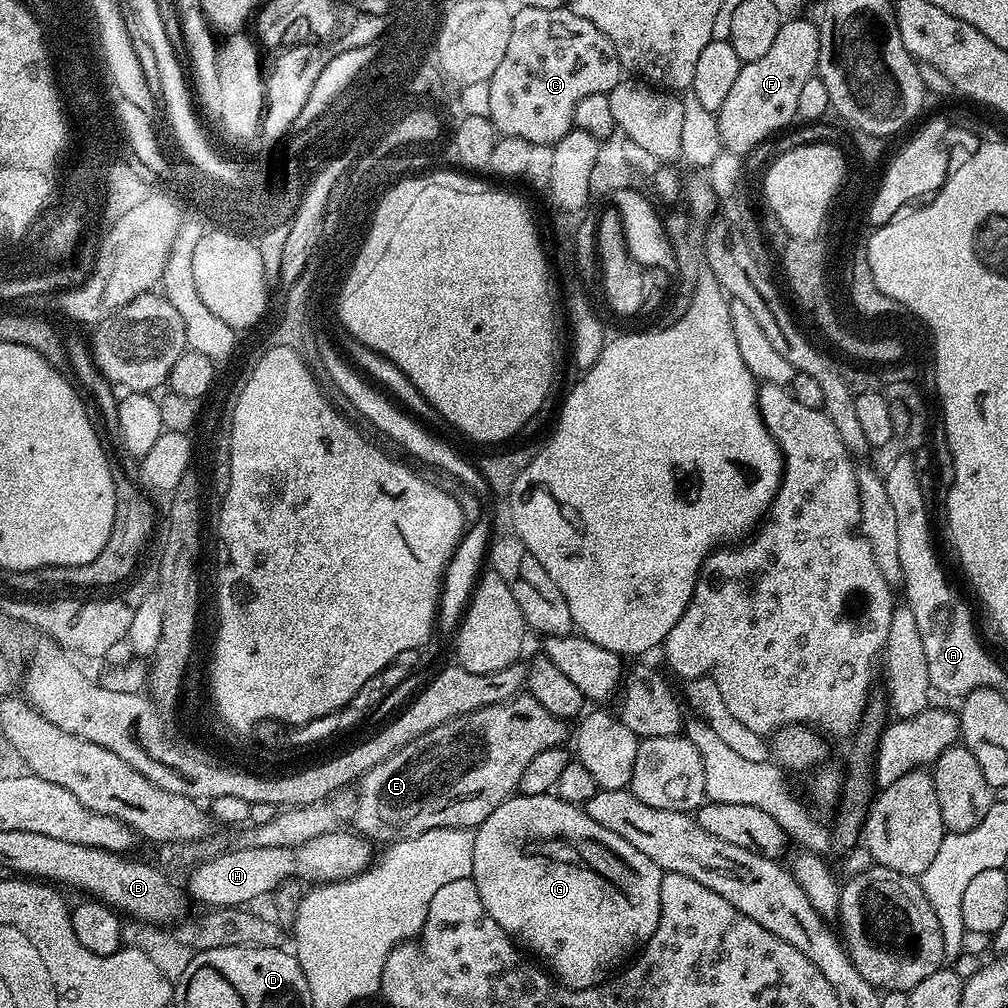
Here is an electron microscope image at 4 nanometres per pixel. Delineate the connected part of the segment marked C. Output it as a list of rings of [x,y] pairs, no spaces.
[[[530,6],[529,8],[524,7],[524,14],[518,15],[520,15],[520,38],[510,38],[510,43],[506,45],[506,54],[502,54],[502,62],[498,62],[498,70],[494,70],[492,77],[487,80],[490,90],[488,119],[491,120],[492,125],[494,125],[500,136],[526,138],[526,142],[534,142],[537,146],[544,146],[544,144],[555,146],[565,134],[572,131],[575,107],[578,106],[578,102],[582,101],[582,98],[587,98],[592,94],[612,92],[614,86],[620,83],[622,79],[620,59],[610,42],[610,38],[606,38],[606,34],[602,34],[602,30],[598,30],[598,26],[594,26],[594,22],[574,14],[569,8],[539,8],[538,6]]]

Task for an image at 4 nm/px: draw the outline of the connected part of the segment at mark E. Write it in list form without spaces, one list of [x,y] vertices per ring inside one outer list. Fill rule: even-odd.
[[[520,694],[507,703],[491,704],[442,722],[442,726],[434,726],[434,730],[414,738],[414,742],[360,777],[360,789],[354,792],[356,808],[351,812],[351,827],[376,842],[409,840],[431,828],[475,830],[519,789],[522,770],[542,750],[561,747],[567,736],[569,739],[570,728],[564,724],[567,723],[561,717],[546,710],[530,694]]]

